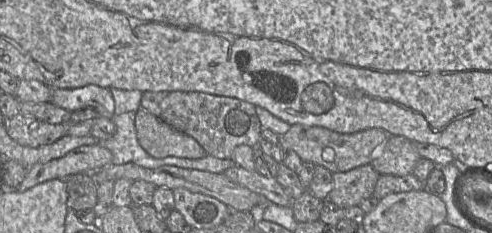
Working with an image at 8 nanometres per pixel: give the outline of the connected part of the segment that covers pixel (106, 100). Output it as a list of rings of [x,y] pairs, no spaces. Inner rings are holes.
[[[94,84],[79,88],[55,88],[52,89],[50,102],[69,111],[92,107],[99,117],[113,119],[115,103],[111,89]]]

